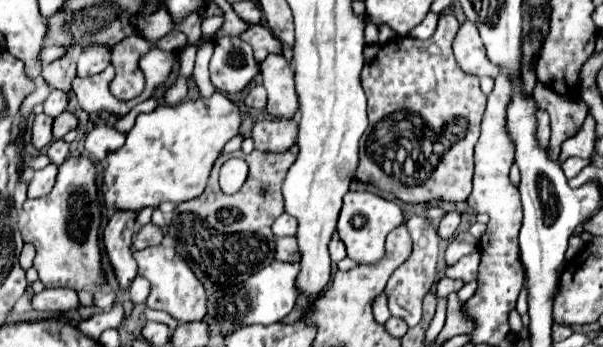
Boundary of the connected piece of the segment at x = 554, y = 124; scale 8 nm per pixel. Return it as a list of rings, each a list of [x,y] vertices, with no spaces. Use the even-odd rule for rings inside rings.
[[[543,84],[535,86],[535,100],[537,106],[543,108],[551,118],[551,140],[549,140],[547,156],[551,156],[551,160],[557,160],[561,142],[577,134],[577,130],[583,126],[587,116],[587,106],[581,100],[575,102],[563,100]]]

